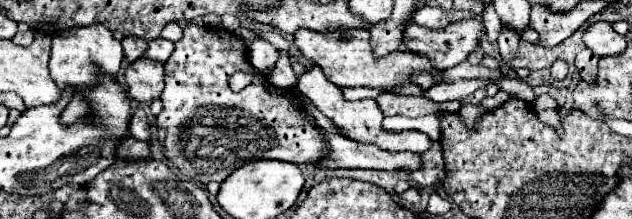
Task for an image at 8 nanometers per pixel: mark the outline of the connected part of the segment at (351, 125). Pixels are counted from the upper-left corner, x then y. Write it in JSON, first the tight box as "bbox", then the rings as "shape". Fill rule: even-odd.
{"bbox":[297,67,433,153],"shape":[[[313,67],[309,71],[305,71],[301,77],[299,77],[299,83],[297,83],[297,89],[299,93],[303,93],[339,131],[343,137],[347,139],[353,139],[357,143],[365,143],[365,145],[377,145],[379,149],[385,149],[389,153],[397,153],[397,151],[415,151],[415,153],[423,153],[427,151],[433,141],[421,133],[421,131],[405,131],[405,133],[387,133],[381,129],[381,119],[383,119],[383,113],[379,111],[377,103],[373,99],[365,99],[363,103],[349,103],[343,99],[341,95],[341,89],[333,83],[329,83],[329,79],[325,79],[325,75],[321,75],[321,69],[319,67]]]}

